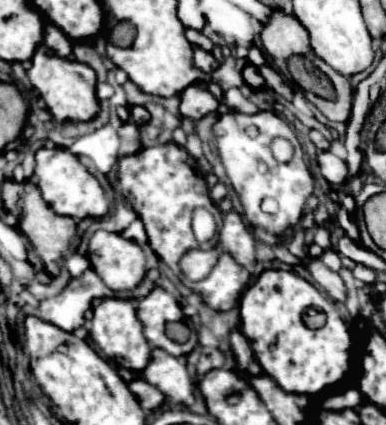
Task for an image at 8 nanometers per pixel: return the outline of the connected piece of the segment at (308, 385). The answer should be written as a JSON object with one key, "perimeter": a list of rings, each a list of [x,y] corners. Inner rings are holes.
{"perimeter":[[[267,269],[245,291],[239,303],[241,331],[249,339],[251,349],[265,373],[271,373],[279,387],[289,393],[315,395],[321,389],[335,385],[349,369],[351,335],[339,317],[339,311],[327,301],[309,281],[291,273]],[[307,307],[323,309],[327,323],[321,329],[307,329],[303,325],[303,311]]]}

